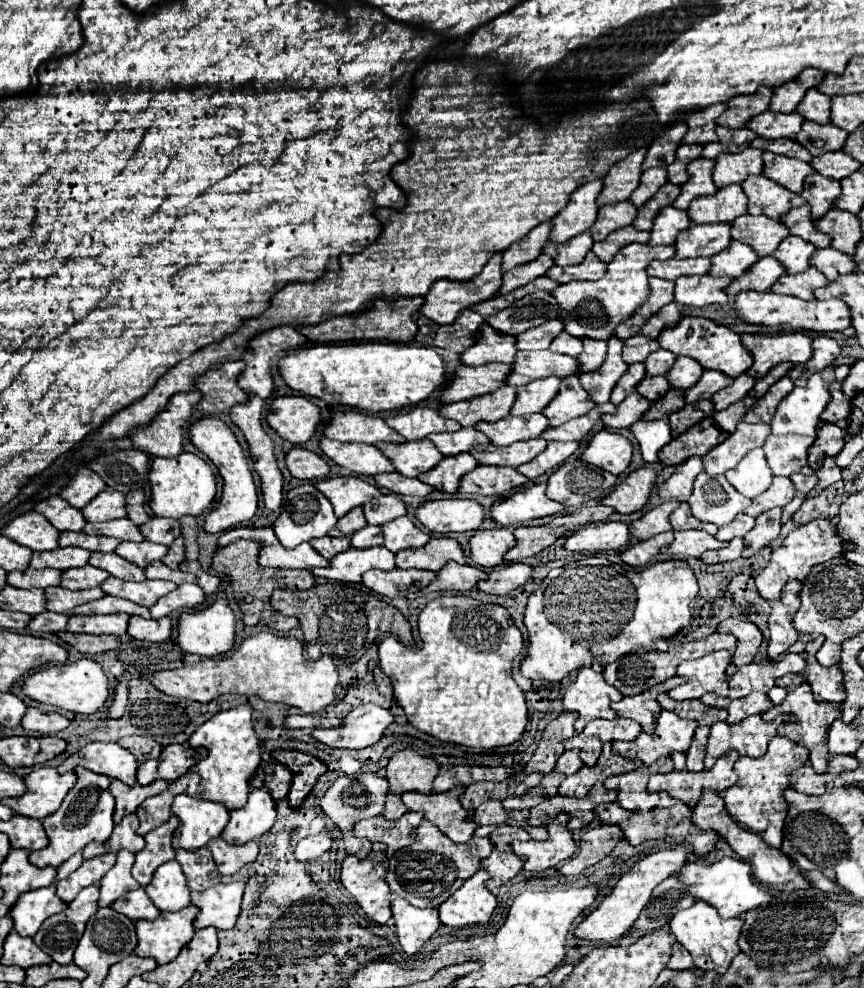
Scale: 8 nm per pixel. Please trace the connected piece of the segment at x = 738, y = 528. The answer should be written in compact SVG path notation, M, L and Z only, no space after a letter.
M740 513L732 523L720 527L714 537L720 541L730 541L734 537L744 537L750 531L750 527L754 527L754 519L748 517L746 513Z

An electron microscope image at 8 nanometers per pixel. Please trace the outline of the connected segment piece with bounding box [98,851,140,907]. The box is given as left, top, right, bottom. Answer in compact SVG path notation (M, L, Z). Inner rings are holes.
M120 851L116 865L100 881L100 899L98 899L100 907L110 907L118 897L140 887L138 881L130 875L132 865L134 865L134 853Z

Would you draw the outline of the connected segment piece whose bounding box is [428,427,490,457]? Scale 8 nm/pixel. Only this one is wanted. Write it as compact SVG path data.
M460 427L456 433L434 433L428 437L442 455L458 455L474 445L488 445L488 437L474 427Z

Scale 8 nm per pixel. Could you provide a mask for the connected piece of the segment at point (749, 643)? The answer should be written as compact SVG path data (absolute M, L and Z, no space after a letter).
M726 619L718 625L718 633L732 633L738 639L738 645L734 649L734 657L732 663L728 667L728 675L732 677L742 665L748 665L754 661L754 655L758 651L758 647L762 645L762 631L750 623L750 621L742 621L742 619Z

